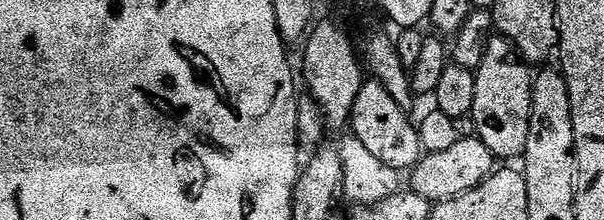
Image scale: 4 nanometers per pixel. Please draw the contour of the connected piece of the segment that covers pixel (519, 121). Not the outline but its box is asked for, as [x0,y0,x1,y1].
[473,36,532,159]

